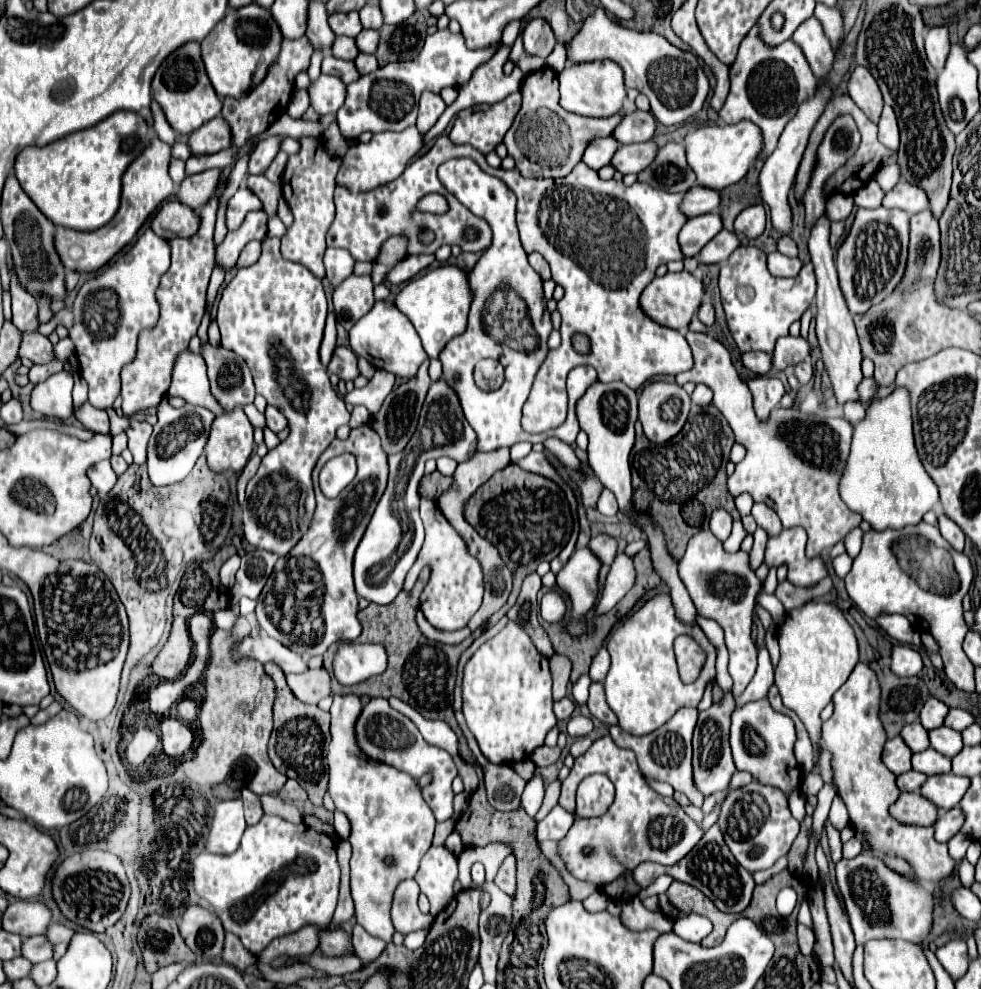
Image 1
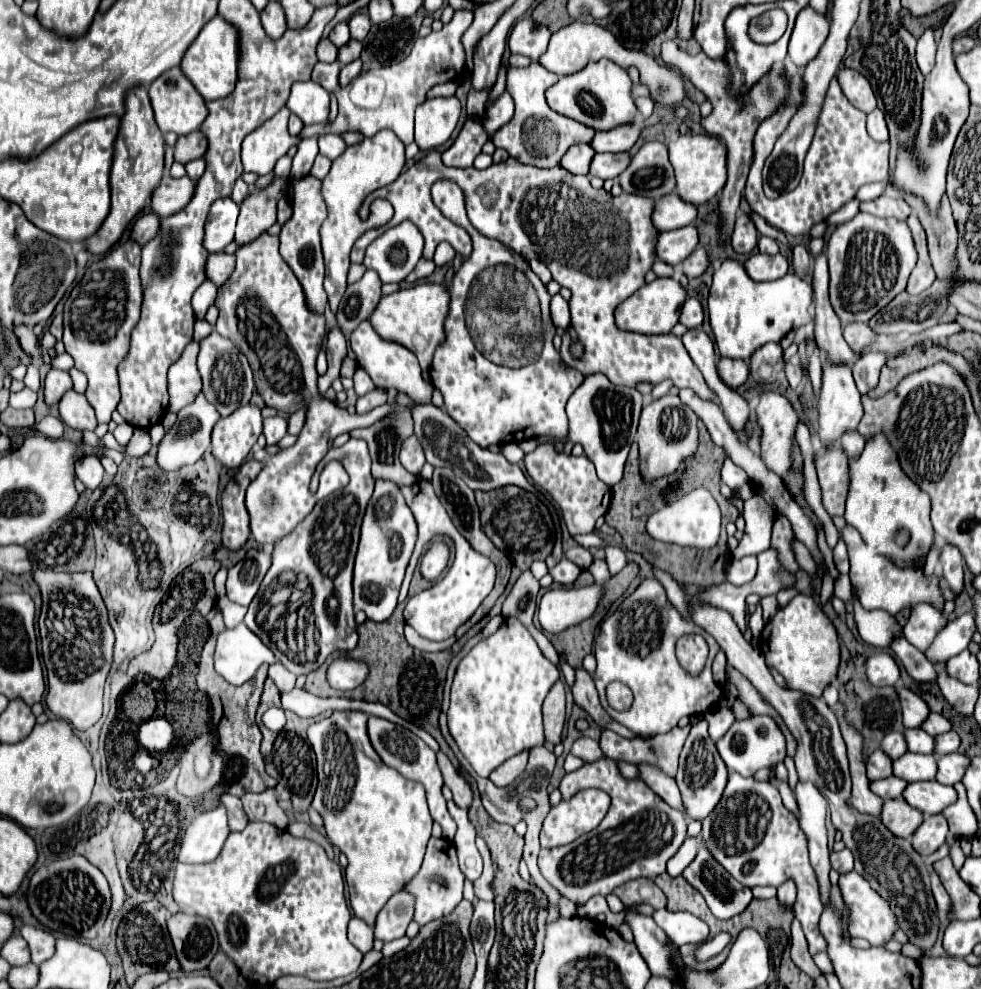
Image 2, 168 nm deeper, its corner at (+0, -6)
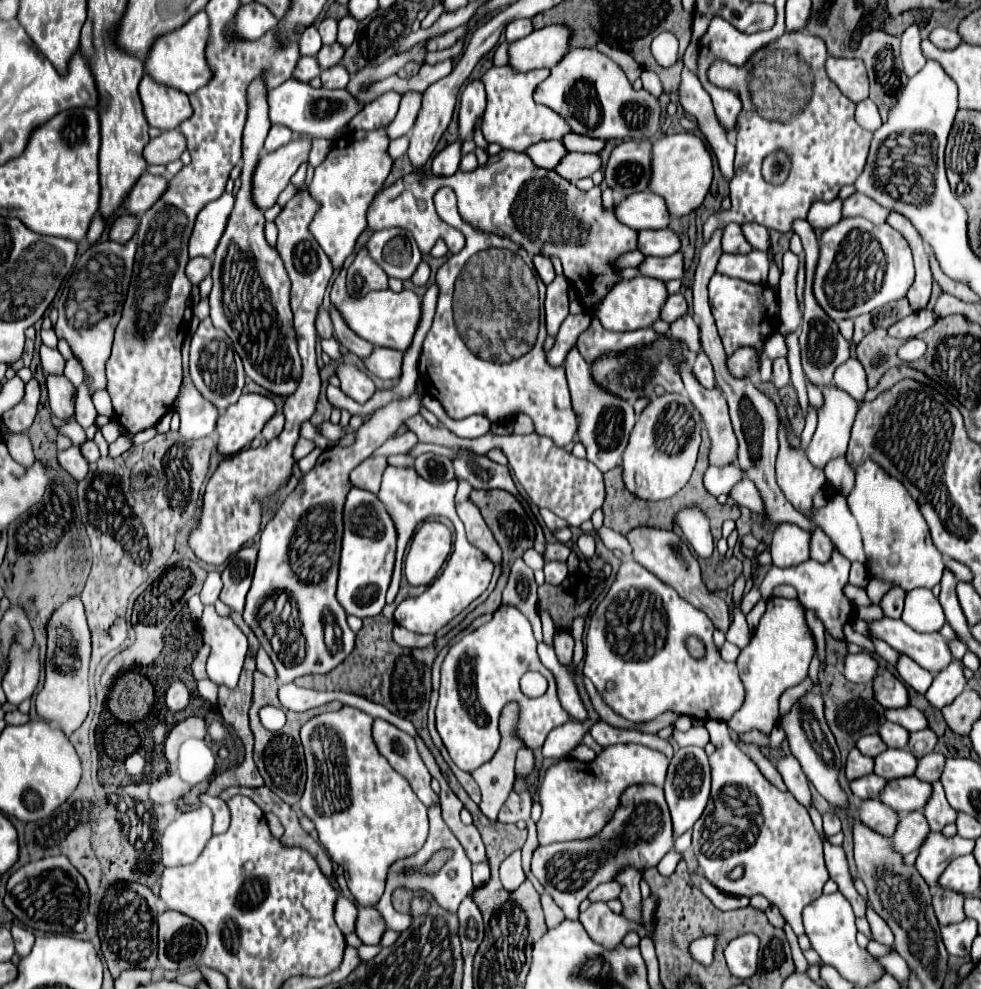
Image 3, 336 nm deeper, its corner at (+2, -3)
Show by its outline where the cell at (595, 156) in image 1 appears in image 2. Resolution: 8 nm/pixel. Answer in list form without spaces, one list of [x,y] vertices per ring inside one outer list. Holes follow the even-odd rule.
[[[577,144],[571,146],[569,152],[563,156],[561,166],[567,168],[571,174],[589,174],[589,160],[593,160],[597,152],[593,152],[591,144]]]

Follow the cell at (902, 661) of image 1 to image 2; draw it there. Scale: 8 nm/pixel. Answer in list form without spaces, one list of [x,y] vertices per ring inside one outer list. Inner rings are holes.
[[[877,652],[867,658],[867,676],[873,686],[895,686],[901,678],[901,670],[891,654]]]

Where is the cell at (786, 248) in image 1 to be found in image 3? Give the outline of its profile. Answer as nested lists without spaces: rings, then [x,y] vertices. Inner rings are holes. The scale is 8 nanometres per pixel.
[[[743,223],[741,231],[745,235],[745,239],[751,243],[753,249],[759,251],[767,251],[769,247],[769,231],[763,225],[755,225],[755,223]]]

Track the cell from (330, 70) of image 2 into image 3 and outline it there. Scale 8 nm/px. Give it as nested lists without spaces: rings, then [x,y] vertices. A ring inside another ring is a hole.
[[[299,57],[297,65],[295,65],[295,73],[293,73],[293,77],[295,77],[297,81],[307,83],[309,79],[317,77],[319,73],[321,73],[321,69],[319,69],[315,57]]]

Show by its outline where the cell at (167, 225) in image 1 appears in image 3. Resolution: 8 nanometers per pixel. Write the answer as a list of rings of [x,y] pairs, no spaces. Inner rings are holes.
[[[121,213],[119,217],[115,217],[109,229],[109,239],[117,243],[127,243],[135,231],[137,231],[137,217],[129,213]]]

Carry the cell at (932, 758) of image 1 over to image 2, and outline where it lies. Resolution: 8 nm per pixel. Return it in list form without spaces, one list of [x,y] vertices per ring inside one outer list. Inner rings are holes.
[[[903,754],[893,762],[895,776],[907,780],[907,782],[919,782],[919,780],[935,780],[937,774],[937,758],[925,756],[925,754]]]

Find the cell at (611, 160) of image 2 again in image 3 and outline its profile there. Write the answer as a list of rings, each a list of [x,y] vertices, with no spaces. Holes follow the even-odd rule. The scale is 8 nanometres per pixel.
[[[567,153],[567,157],[563,157],[563,161],[559,161],[559,165],[555,165],[555,173],[559,173],[563,179],[567,181],[579,181],[583,177],[589,177],[591,173],[601,169],[601,159],[599,155],[591,155],[591,153]]]

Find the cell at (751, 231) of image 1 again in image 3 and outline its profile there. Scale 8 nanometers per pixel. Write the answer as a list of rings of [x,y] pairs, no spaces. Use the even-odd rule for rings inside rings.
[[[729,223],[723,229],[723,237],[721,237],[721,245],[725,253],[751,253],[751,245],[745,241],[741,227],[737,223]]]

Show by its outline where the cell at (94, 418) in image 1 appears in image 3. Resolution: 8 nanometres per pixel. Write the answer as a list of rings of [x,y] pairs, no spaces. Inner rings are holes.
[[[47,375],[49,407],[59,419],[69,419],[75,413],[75,387],[65,375]]]

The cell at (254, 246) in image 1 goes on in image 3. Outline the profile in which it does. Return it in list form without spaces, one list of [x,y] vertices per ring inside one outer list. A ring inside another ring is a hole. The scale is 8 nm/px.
[[[195,257],[187,263],[187,279],[193,283],[193,285],[199,285],[205,275],[211,273],[211,259],[205,259],[205,257]]]

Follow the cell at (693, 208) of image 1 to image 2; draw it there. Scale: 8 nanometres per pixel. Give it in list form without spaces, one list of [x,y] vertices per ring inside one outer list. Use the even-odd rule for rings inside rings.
[[[677,192],[659,198],[655,204],[653,224],[659,230],[677,230],[693,224],[695,220],[697,220],[697,206],[681,200]]]

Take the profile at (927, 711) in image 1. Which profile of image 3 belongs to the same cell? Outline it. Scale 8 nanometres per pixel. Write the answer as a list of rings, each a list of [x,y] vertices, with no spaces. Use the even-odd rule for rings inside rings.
[[[883,671],[873,679],[873,693],[875,693],[875,701],[879,701],[887,709],[903,707],[909,703],[905,685],[889,671]]]

